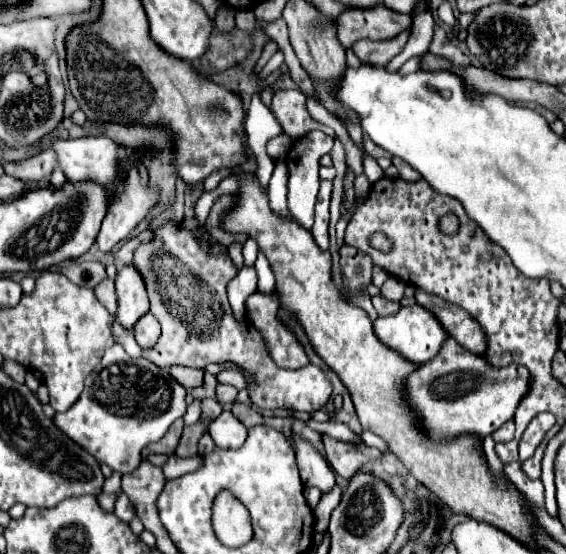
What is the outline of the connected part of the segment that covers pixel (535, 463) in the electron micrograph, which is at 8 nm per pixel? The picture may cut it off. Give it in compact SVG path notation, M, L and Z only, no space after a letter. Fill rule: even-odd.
M541 442L539 448L535 450L533 458L521 462L521 470L523 470L529 478L539 478L539 476L541 476L541 458L543 458L543 450L545 450L545 446L547 446L547 442Z

